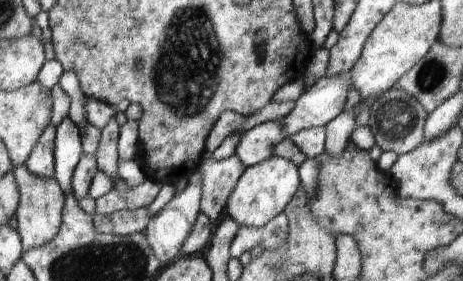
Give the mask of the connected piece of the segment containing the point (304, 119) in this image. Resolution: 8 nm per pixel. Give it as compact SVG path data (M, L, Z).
M351 70L337 76L326 76L312 87L307 87L306 91L297 99L295 108L291 113L279 120L284 125L286 137L291 137L306 128L326 127L337 115L343 112L351 89L353 89Z

